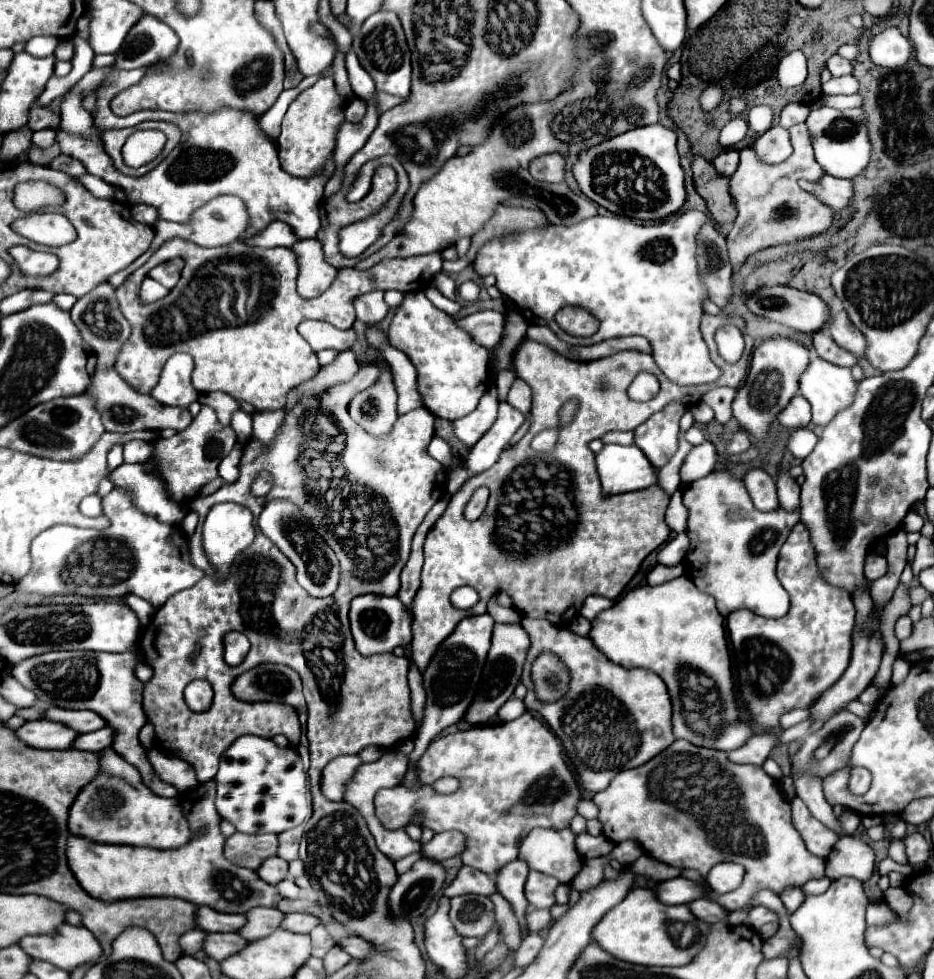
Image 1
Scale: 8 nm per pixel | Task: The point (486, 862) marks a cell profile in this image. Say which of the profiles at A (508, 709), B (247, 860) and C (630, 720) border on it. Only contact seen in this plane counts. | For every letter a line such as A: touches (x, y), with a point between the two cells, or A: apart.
A: touches (513, 718)
B: apart
C: touches (560, 742)

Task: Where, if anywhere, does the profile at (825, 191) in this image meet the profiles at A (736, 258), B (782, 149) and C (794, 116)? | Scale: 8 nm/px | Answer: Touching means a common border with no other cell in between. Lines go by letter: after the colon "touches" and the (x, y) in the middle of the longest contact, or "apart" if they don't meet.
A: touches (813, 194)
B: apart
C: apart

